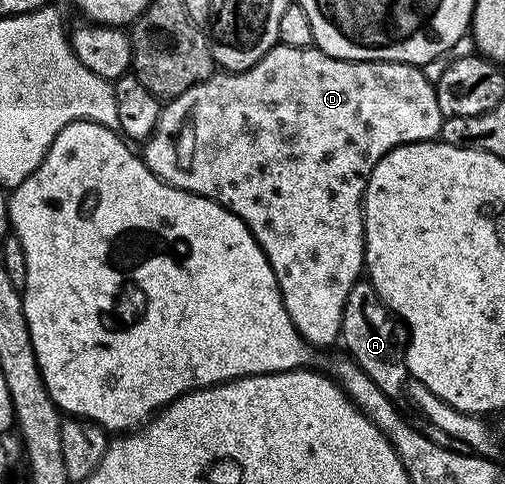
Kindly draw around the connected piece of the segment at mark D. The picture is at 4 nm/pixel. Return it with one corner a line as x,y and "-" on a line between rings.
276,45
255,64
247,70
237,72
218,72
215,73
207,82
196,84
192,88
188,88
188,92
184,92
180,96
169,99
163,105
160,112
160,120
156,124
156,128
152,132
152,136
146,139
140,150
140,157
145,162
148,169
151,170
162,182
168,182
171,186
175,186
177,190
187,190
193,194
199,194
205,198
211,198
214,202
220,203
225,210
232,212
246,225
252,232
252,236
258,241
258,247
264,252
264,256
268,260
268,264
272,268
272,272
278,281
278,287
282,293
284,300
284,308
288,308
288,316
292,316
292,324
300,332
300,336
305,342
309,342
315,348
321,346
330,346
333,342
337,343
342,336
342,317
344,316
344,300
348,300
348,292
352,292
352,284
356,284
363,277
364,267
366,264
366,220
364,217
364,199
366,197
366,185
372,176
372,168
376,168
378,161
388,152
392,152
398,146
403,146
409,142
429,142
437,139
442,133
442,113
440,112
440,104
436,104
436,92
434,91
434,83
428,81
424,76
424,72
417,66
411,66
409,62
353,62
352,60
340,60
328,56
323,50
311,48
288,48
284,45

